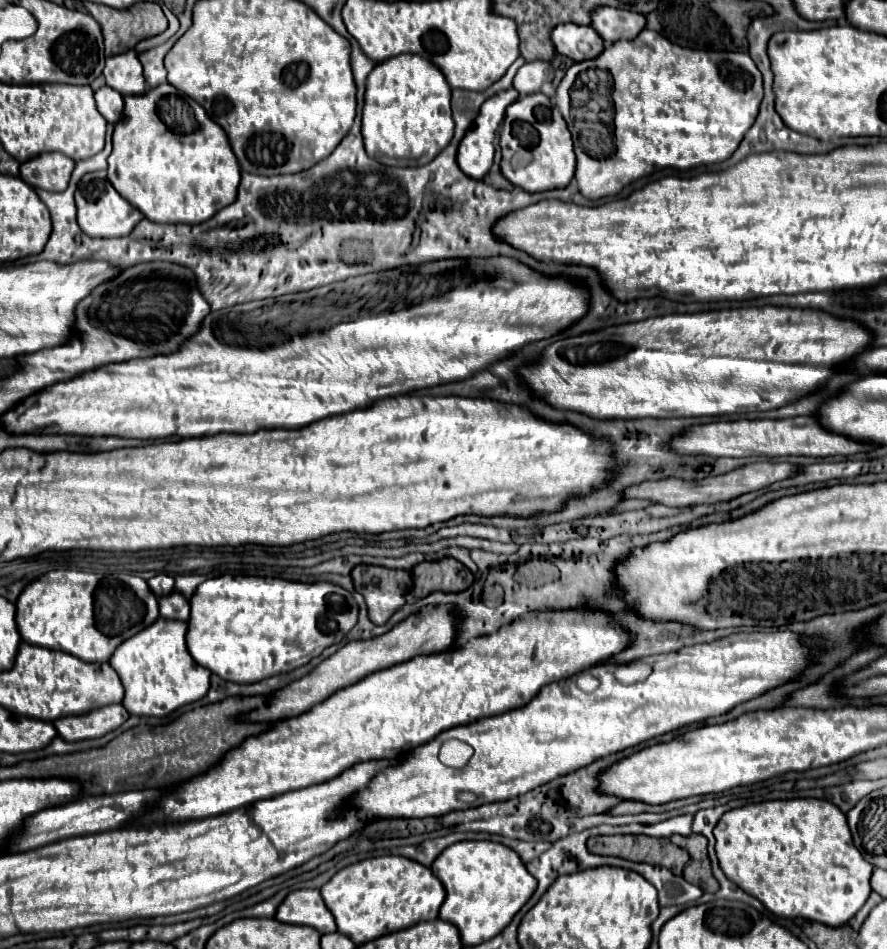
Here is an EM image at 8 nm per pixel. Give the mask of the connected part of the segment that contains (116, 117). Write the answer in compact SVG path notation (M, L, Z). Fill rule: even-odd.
M103 86L95 92L95 102L97 102L97 110L101 112L101 116L107 118L107 122L115 124L121 120L121 114L123 114L123 96L109 88L109 86Z

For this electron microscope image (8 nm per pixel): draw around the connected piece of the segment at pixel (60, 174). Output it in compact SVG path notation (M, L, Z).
M49 152L49 154L39 154L29 162L23 162L21 178L33 188L61 192L67 188L73 168L75 168L75 162L71 158L67 158L65 154Z

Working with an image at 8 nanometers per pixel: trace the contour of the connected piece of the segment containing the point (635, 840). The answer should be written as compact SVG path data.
M593 836L587 842L589 850L593 854L603 856L617 856L633 862L649 862L649 864L661 864L669 868L675 876L681 876L685 864L689 862L689 854L677 846L673 846L669 840L649 838L649 836Z

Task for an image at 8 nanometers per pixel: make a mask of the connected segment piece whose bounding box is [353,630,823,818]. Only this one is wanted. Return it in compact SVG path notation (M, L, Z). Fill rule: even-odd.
M777 630L777 632L737 632L721 640L713 640L709 644L695 644L685 646L677 652L649 656L647 664L653 666L653 674L637 684L623 686L613 678L613 668L607 664L597 664L589 672L599 680L599 688L591 694L577 688L575 678L565 678L561 682L553 682L543 686L543 690L523 708L509 710L505 714L493 718L481 718L473 724L455 726L453 730L441 732L431 742L411 750L405 762L387 768L381 776L373 778L373 782L361 790L353 798L353 810L357 816L373 814L375 818L425 818L425 816L443 816L453 810L469 808L469 806L483 806L489 802L501 802L515 798L517 794L525 794L553 778L571 774L599 758L617 754L625 748L633 748L641 742L647 742L655 736L663 736L675 732L683 726L703 722L713 716L727 714L731 708L759 698L761 694L783 686L795 678L799 678L807 668L819 662L823 648L823 636L807 636L797 634L791 630ZM457 738L473 746L475 754L463 768L449 768L439 760L439 748L445 740ZM457 792L473 792L475 802L467 804L457 800Z

